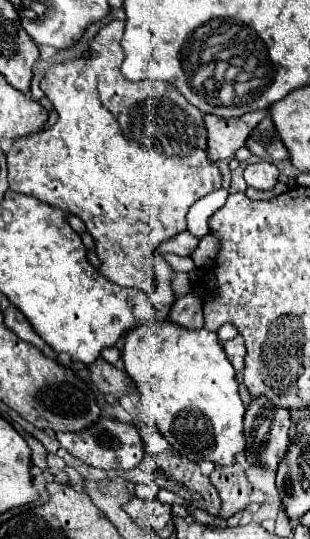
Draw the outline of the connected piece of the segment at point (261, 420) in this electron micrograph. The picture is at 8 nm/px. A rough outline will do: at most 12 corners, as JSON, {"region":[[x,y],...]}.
{"region":[[265,396],[245,412],[247,460],[277,470],[291,416]]}

